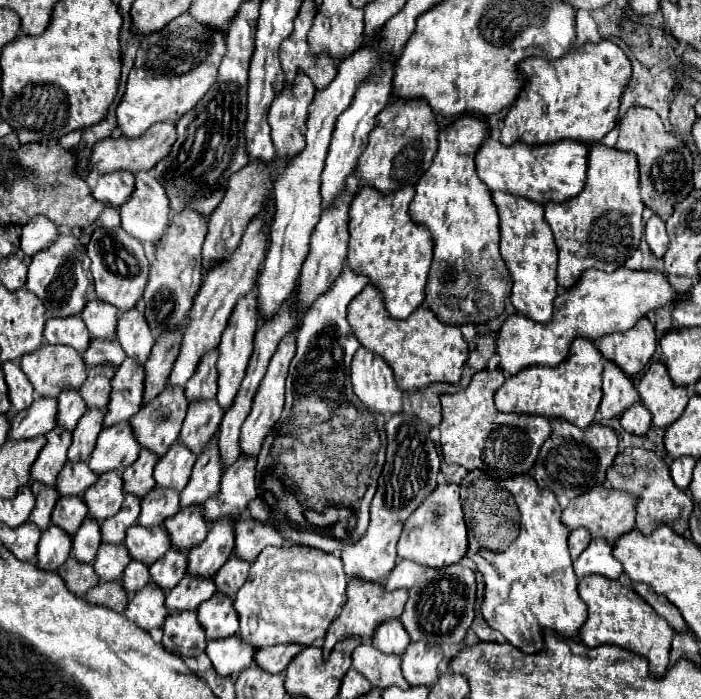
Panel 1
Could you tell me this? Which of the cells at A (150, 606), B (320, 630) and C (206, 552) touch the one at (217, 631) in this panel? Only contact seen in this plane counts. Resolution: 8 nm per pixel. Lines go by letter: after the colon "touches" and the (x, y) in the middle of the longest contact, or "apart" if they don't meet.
A: apart
B: touches (237, 615)
C: apart

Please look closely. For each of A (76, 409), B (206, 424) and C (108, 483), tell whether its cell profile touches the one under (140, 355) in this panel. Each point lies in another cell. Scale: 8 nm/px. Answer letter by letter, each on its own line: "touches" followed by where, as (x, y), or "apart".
A: apart
B: apart
C: apart

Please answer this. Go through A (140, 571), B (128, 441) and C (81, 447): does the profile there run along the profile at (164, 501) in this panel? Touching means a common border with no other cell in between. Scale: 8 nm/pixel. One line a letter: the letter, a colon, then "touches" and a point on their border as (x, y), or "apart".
A: apart
B: apart
C: apart

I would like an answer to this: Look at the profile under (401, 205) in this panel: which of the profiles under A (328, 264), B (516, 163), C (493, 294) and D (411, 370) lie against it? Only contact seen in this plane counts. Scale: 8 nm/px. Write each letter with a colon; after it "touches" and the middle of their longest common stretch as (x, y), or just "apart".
A: touches (348, 224)
B: apart
C: touches (432, 241)
D: touches (385, 306)

